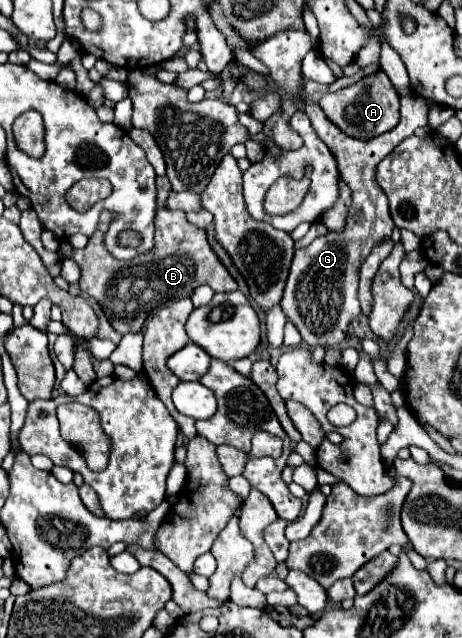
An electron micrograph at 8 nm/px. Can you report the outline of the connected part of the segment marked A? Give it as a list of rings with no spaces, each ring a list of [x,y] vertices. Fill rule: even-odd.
[[[382,69],[370,73],[368,77],[360,79],[350,87],[344,87],[336,93],[326,93],[320,99],[320,107],[334,125],[338,125],[346,135],[356,139],[372,139],[376,135],[382,135],[394,129],[400,117],[400,97]]]

